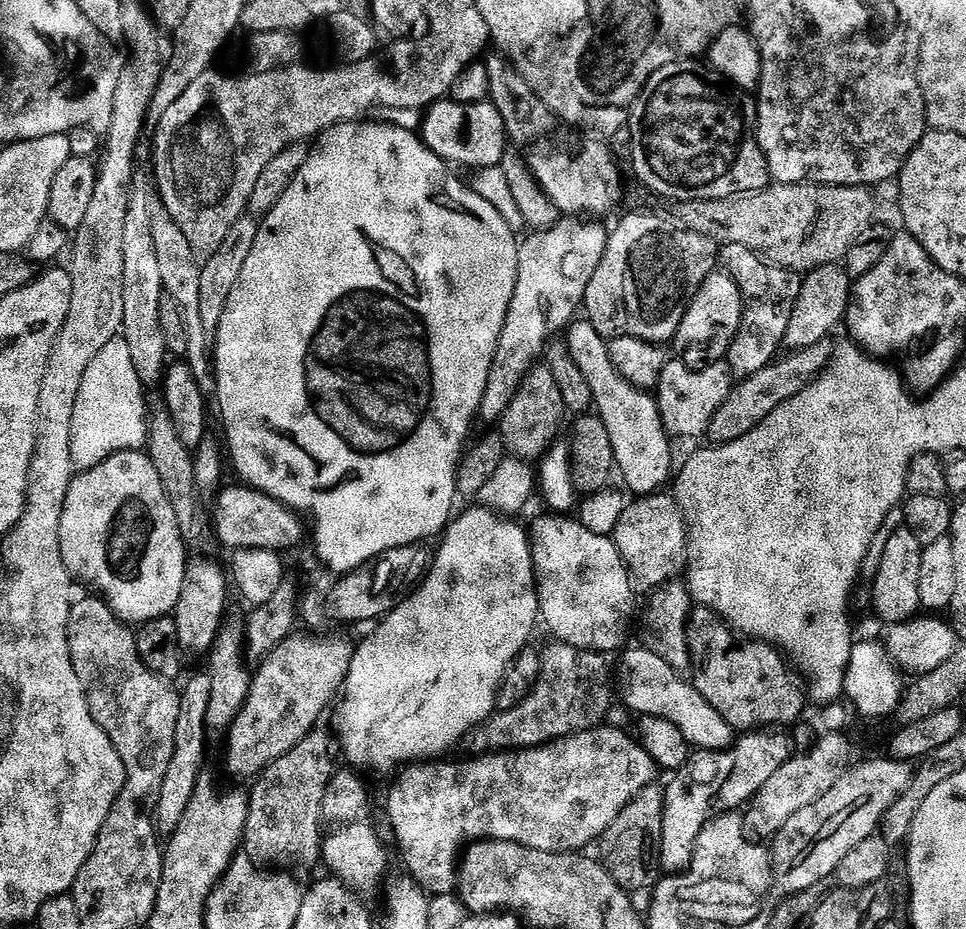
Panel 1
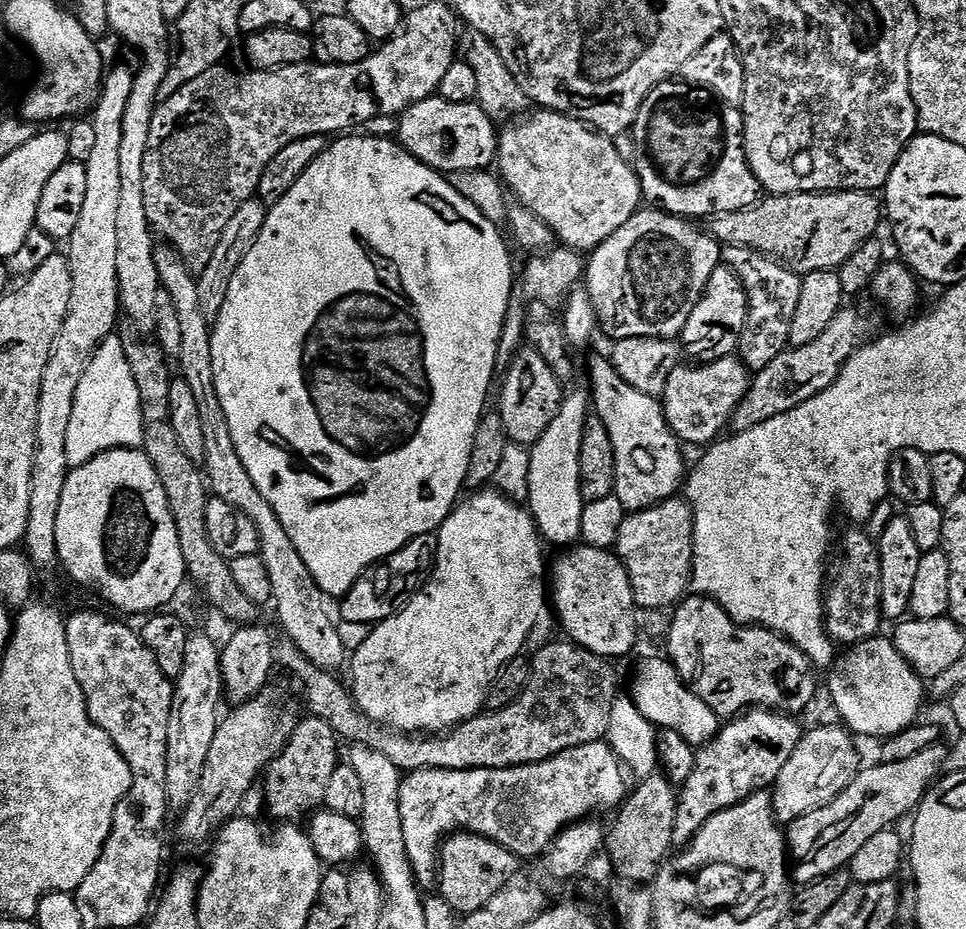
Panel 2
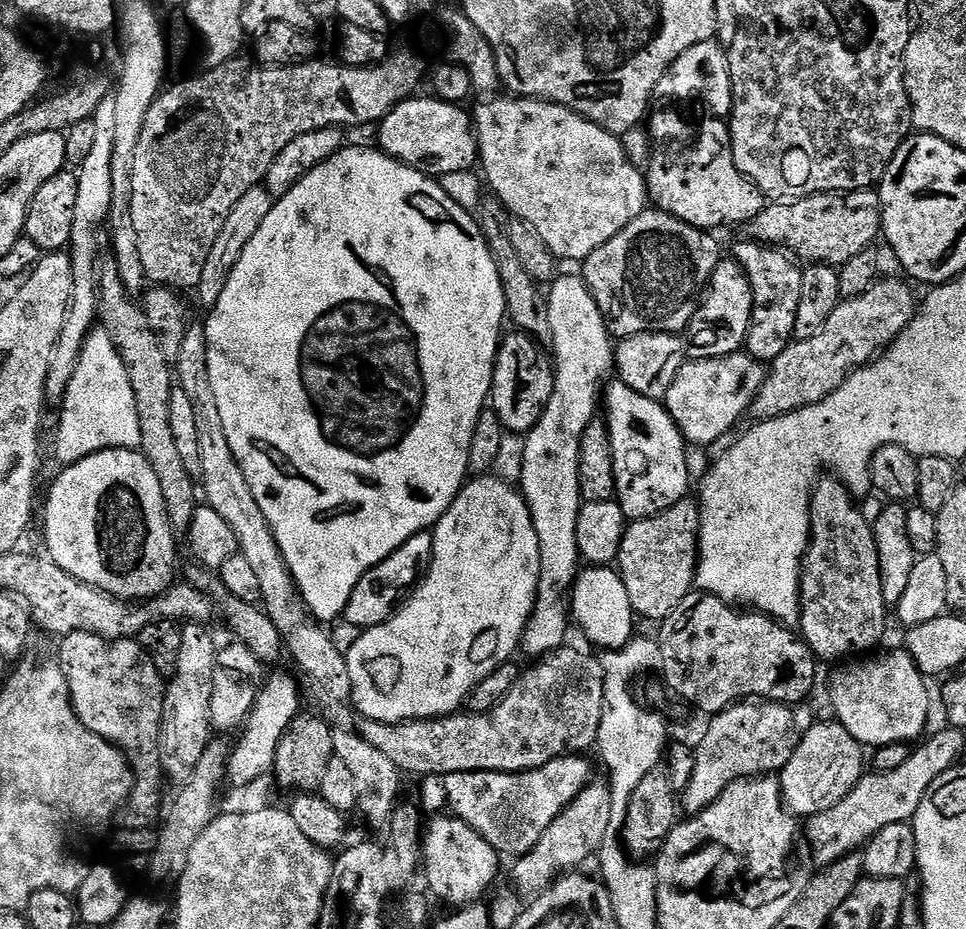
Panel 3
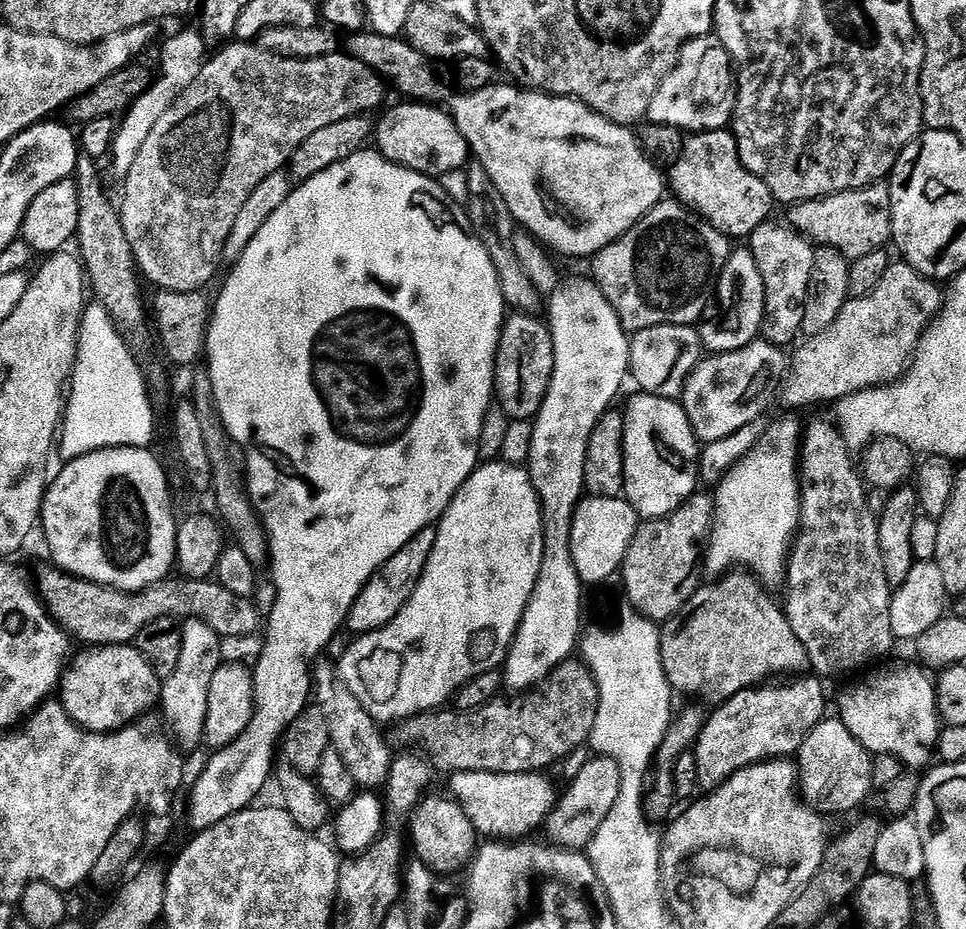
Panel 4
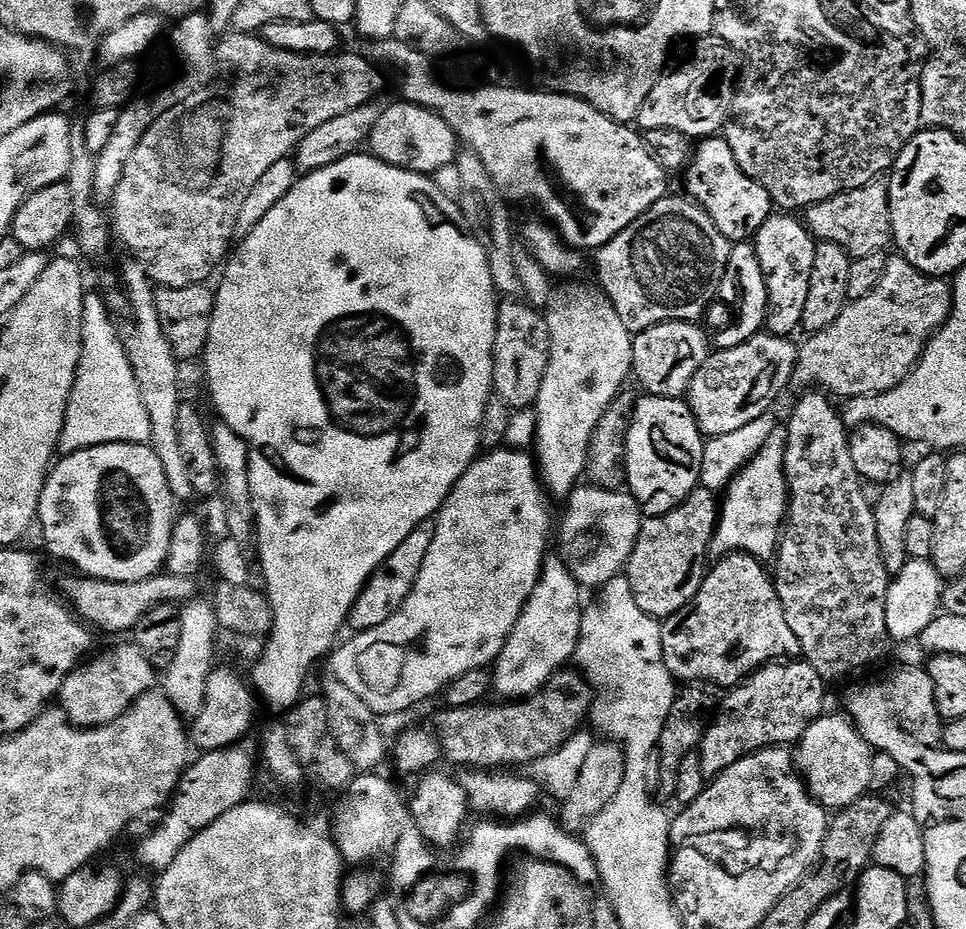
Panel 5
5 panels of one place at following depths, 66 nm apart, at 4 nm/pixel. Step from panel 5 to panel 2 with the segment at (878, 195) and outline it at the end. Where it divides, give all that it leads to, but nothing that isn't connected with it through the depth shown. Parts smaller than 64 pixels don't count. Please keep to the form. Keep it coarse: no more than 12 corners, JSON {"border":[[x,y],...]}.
{"border":[[871,192],[765,195],[706,231],[797,274],[839,270],[882,224]]}

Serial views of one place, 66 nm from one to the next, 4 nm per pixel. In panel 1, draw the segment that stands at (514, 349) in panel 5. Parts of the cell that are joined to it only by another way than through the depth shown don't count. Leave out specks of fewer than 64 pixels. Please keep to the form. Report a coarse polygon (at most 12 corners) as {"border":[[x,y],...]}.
{"border":[[547,366],[530,369],[498,421],[505,449],[536,462],[566,417]]}

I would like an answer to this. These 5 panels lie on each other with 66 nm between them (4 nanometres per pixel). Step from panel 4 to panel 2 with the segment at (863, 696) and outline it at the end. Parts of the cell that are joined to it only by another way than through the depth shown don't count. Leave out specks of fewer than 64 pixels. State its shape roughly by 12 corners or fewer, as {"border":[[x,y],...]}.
{"border":[[893,639],[851,645],[830,698],[855,735],[919,721],[923,679]]}

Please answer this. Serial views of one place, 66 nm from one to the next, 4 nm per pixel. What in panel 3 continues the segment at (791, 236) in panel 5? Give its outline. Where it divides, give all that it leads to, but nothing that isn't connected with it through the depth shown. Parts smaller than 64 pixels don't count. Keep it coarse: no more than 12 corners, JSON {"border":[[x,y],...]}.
{"border":[[751,238],[731,255],[754,294],[746,352],[777,360],[804,285],[787,251]]}

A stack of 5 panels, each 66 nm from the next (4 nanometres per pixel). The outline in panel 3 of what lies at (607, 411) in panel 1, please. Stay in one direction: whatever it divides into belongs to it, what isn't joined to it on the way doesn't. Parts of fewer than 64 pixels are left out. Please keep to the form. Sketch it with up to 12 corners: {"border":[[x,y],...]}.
{"border":[[619,378],[602,404],[619,511],[689,495],[690,448],[665,405]]}

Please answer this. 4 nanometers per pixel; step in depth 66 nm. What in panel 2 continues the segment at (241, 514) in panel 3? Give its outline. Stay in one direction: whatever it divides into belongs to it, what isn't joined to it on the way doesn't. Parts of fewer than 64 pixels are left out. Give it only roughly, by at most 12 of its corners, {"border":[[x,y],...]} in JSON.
{"border":[[167,242],[160,287],[182,326],[211,495],[254,522],[283,635],[311,664],[349,663],[333,597],[314,582],[230,438],[197,277]]}

